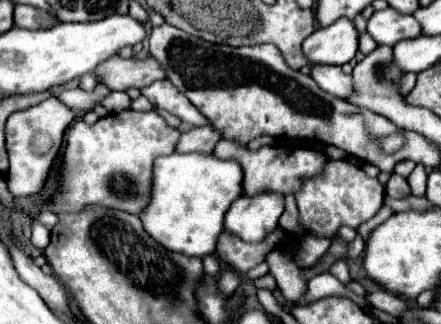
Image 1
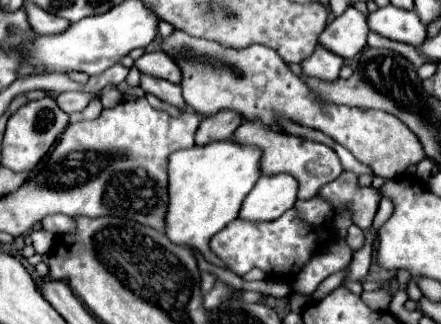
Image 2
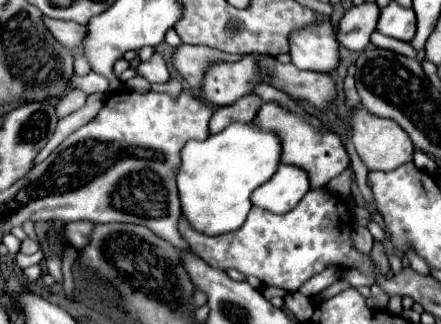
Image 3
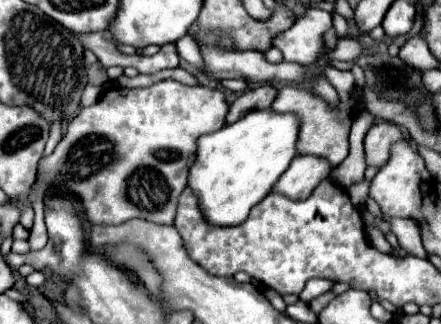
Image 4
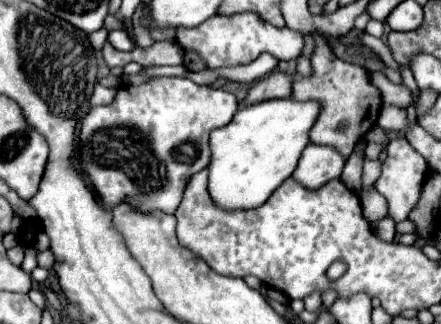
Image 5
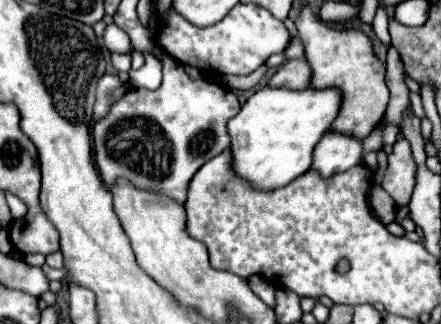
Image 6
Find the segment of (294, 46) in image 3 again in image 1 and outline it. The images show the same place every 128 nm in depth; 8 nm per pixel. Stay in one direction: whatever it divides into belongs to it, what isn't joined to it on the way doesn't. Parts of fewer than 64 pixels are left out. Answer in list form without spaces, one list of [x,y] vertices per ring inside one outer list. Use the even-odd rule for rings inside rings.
[[[316,66],[312,68],[312,78],[316,78],[316,84],[320,84],[320,88],[324,88],[332,96],[350,98],[354,94],[352,76],[344,74],[340,66]]]

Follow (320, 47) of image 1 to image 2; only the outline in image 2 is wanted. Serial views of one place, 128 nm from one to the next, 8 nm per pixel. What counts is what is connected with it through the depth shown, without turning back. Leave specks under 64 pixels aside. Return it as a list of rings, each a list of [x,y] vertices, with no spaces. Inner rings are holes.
[[[348,8],[342,16],[334,18],[318,36],[318,44],[340,58],[354,58],[366,46],[366,16],[356,8]]]

